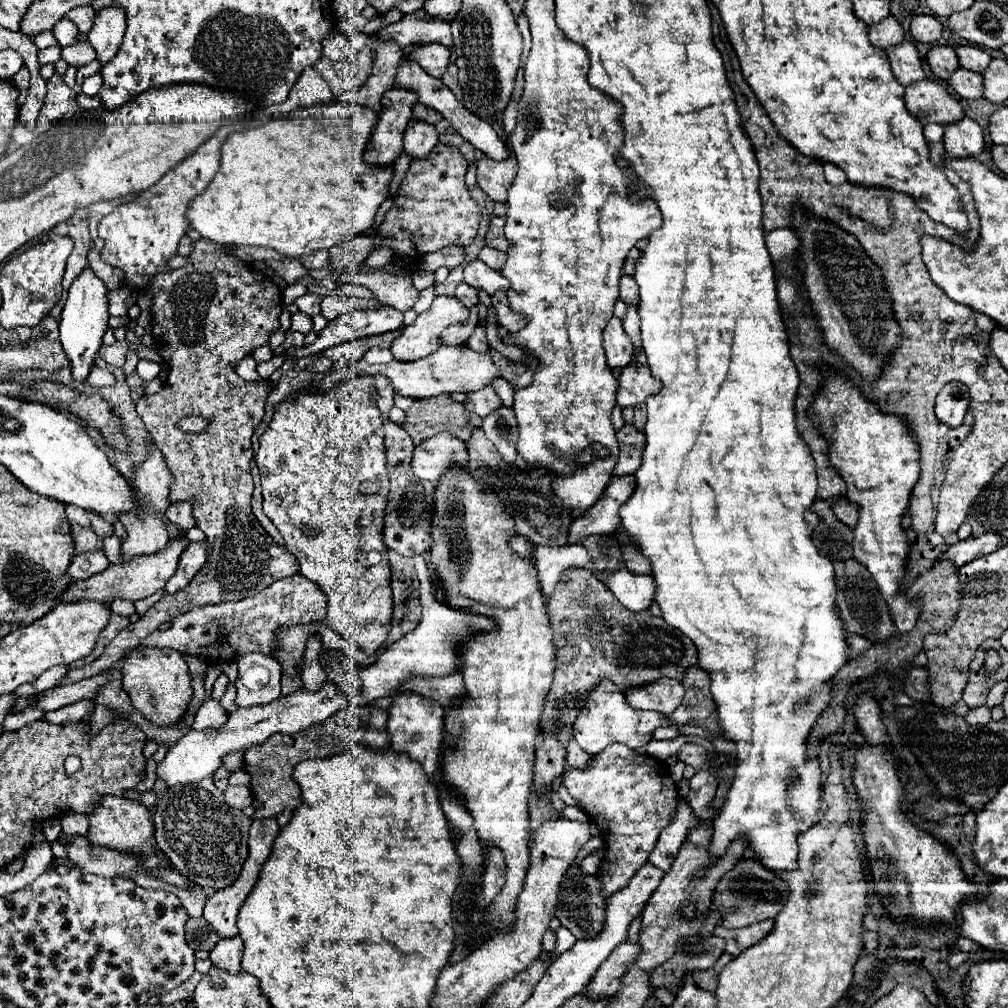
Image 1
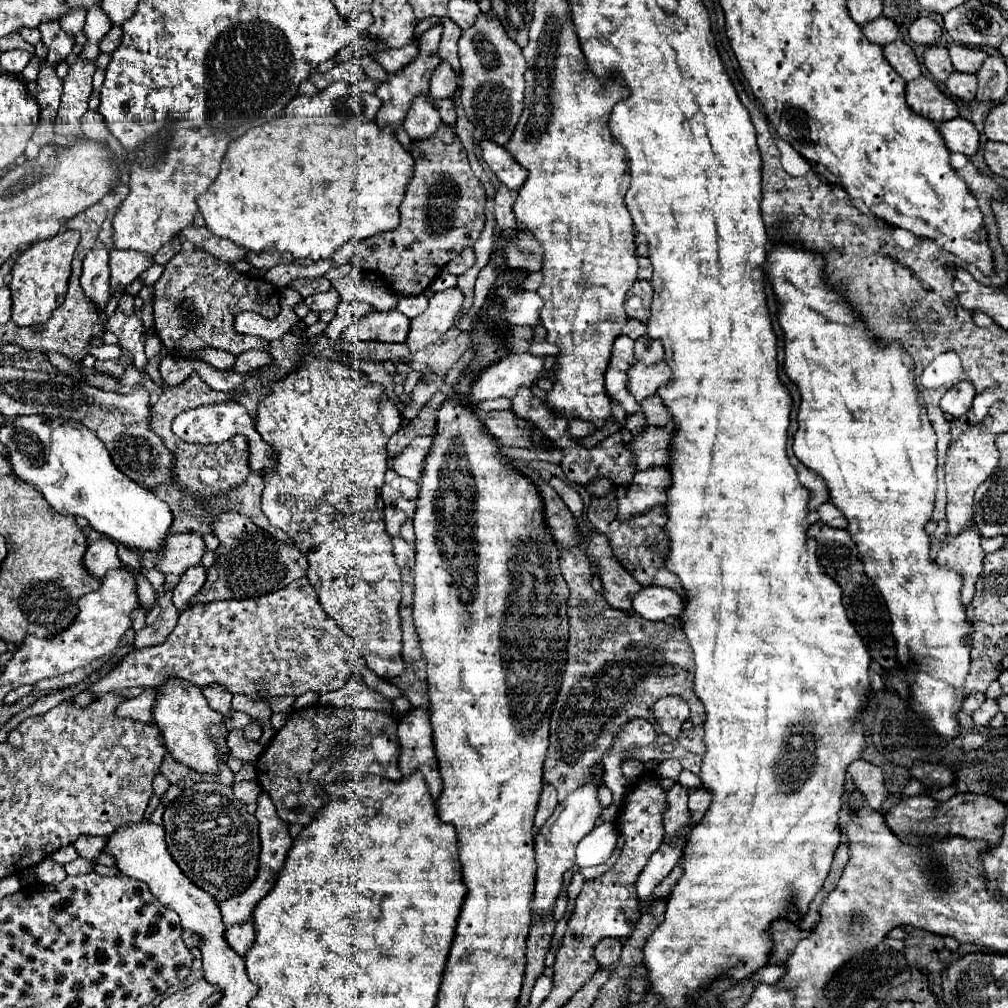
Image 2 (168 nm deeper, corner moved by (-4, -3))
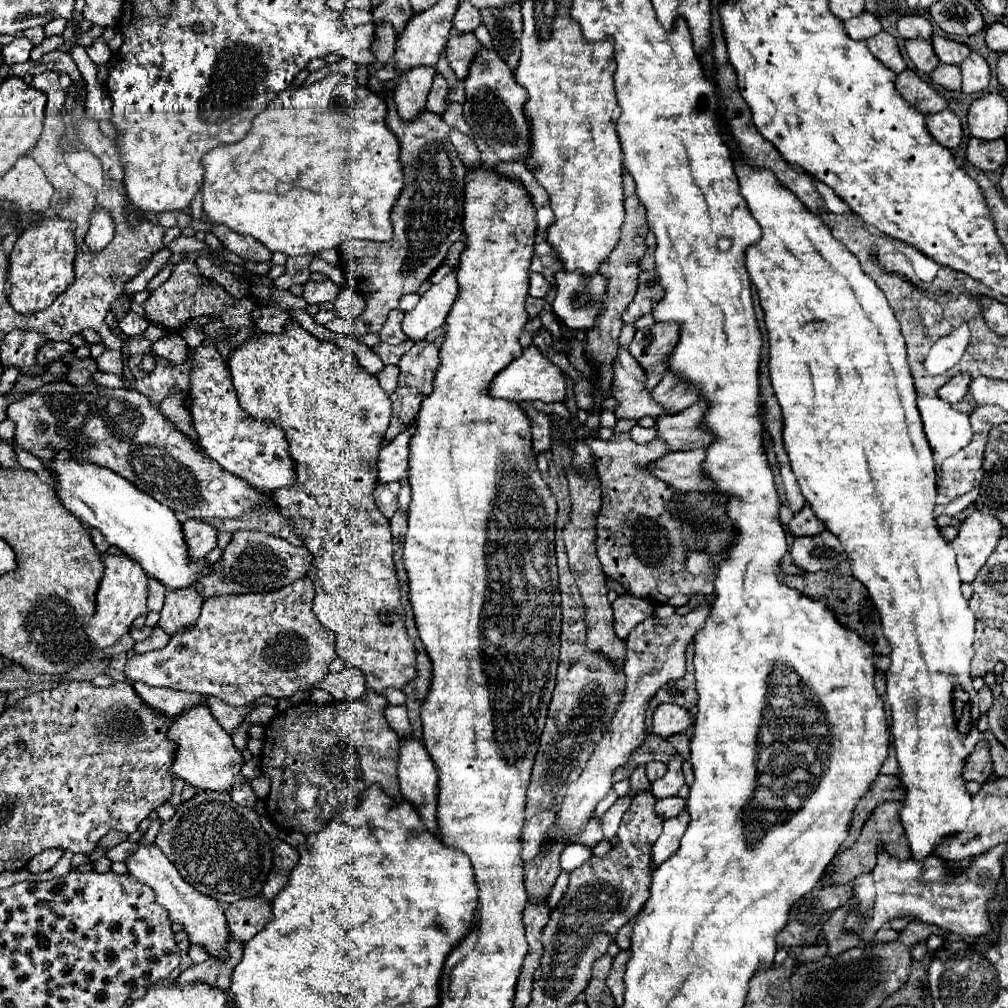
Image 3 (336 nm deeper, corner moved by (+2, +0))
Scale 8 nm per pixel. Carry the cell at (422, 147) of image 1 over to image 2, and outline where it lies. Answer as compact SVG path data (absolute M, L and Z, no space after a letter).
M420 95L412 103L412 107L404 119L404 131L410 135L412 141L420 141L420 139L432 137L438 131L440 123L442 123L440 115L434 109L432 101L426 95Z

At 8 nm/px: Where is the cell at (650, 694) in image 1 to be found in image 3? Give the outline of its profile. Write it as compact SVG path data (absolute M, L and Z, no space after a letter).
M660 704L658 710L654 712L654 734L662 738L670 738L674 734L684 732L688 726L692 726L694 718L692 714L676 704Z

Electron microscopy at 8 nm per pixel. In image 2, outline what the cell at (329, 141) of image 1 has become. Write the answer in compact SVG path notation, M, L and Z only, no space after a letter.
M332 83L316 97L292 99L280 117L234 139L216 181L196 199L210 233L250 251L276 249L290 251L296 259L322 261L350 239L360 241L394 229L400 223L398 207L406 195L408 179L412 179L414 159L390 129L378 129L378 109L376 95L360 93L348 83Z

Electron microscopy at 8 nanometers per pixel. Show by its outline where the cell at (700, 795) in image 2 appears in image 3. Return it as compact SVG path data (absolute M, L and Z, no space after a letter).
M674 796L674 798L664 798L664 800L656 800L654 804L656 812L662 816L662 820L668 820L668 818L674 818L678 816L684 808L686 808L686 800Z

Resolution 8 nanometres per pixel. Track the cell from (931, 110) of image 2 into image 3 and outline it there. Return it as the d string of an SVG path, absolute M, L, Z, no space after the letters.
M906 68L896 76L896 90L904 96L904 100L914 106L924 116L940 112L946 108L946 100L924 80L916 76L914 70Z

